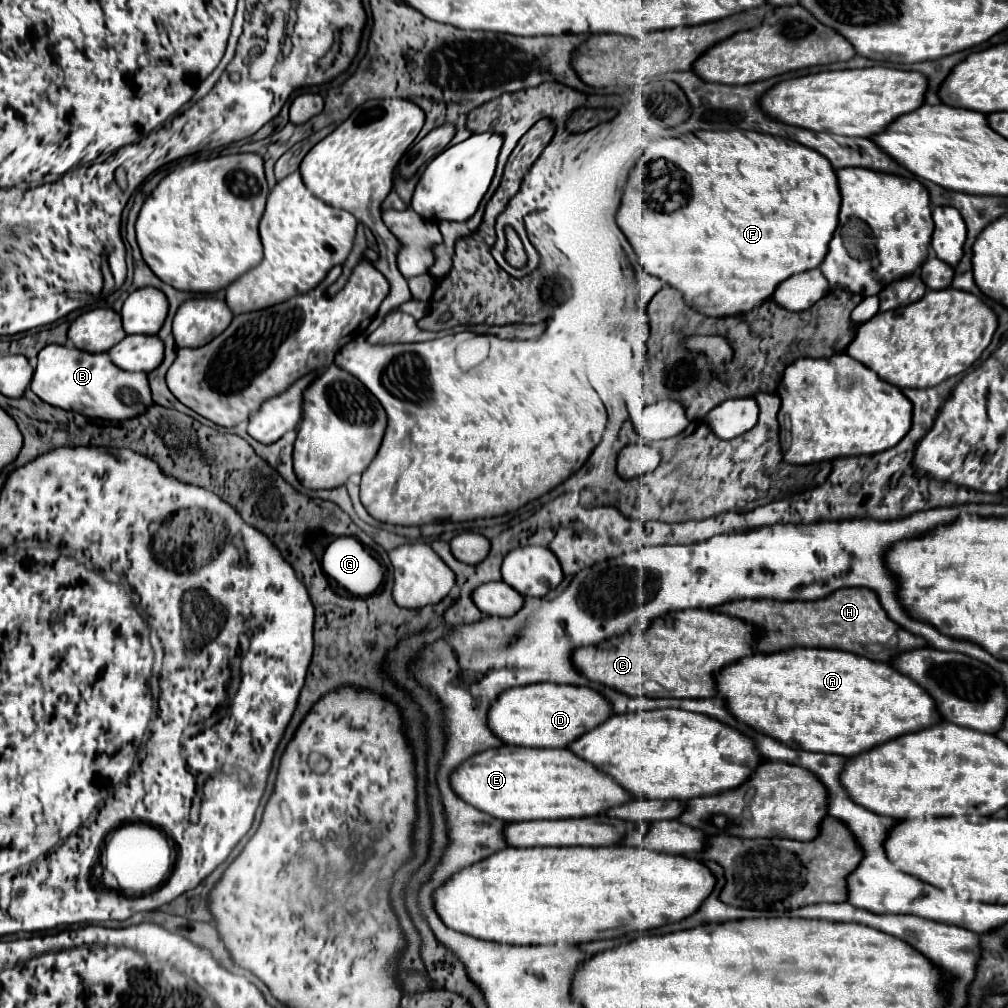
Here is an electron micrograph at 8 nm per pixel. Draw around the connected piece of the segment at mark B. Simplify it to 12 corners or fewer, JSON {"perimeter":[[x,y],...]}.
{"perimeter":[[105,352],[37,354],[31,390],[51,406],[129,420],[153,404],[147,374]]}

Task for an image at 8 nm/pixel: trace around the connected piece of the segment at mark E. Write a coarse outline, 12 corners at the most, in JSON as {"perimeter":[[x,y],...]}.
{"perimeter":[[505,744],[451,784],[505,822],[633,800],[569,748]]}

